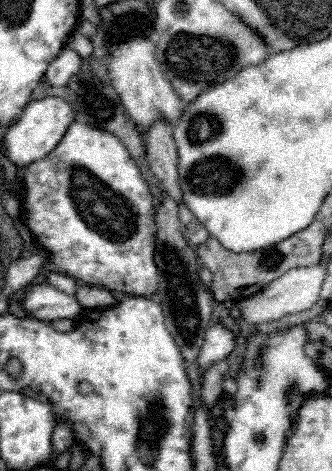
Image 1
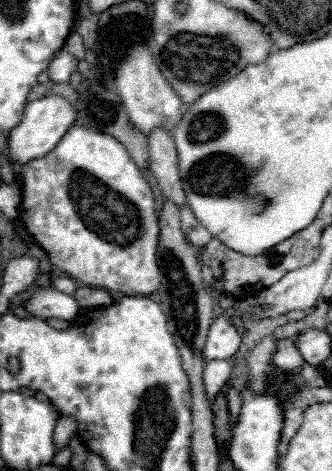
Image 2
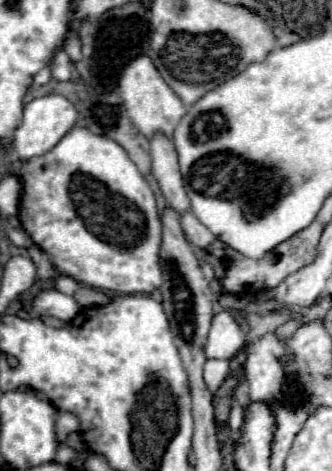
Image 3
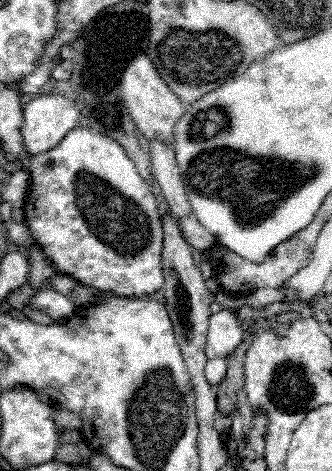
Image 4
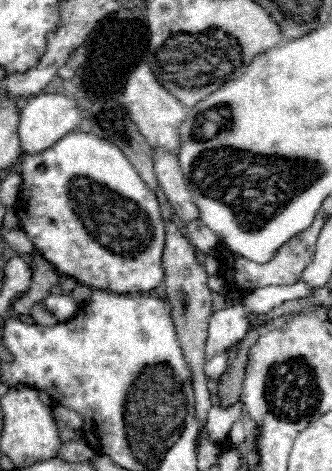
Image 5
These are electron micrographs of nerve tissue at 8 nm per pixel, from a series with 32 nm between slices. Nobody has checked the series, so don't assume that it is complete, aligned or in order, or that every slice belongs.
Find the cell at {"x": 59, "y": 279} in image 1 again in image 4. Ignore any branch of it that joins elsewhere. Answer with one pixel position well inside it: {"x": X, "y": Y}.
{"x": 64, "y": 283}

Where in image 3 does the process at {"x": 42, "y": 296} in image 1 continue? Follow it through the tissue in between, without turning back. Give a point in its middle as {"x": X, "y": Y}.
{"x": 50, "y": 302}

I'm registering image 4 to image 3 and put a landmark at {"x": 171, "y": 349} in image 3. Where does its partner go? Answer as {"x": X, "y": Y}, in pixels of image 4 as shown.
{"x": 173, "y": 351}

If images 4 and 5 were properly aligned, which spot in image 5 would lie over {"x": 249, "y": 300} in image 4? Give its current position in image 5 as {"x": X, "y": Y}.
{"x": 253, "y": 299}

